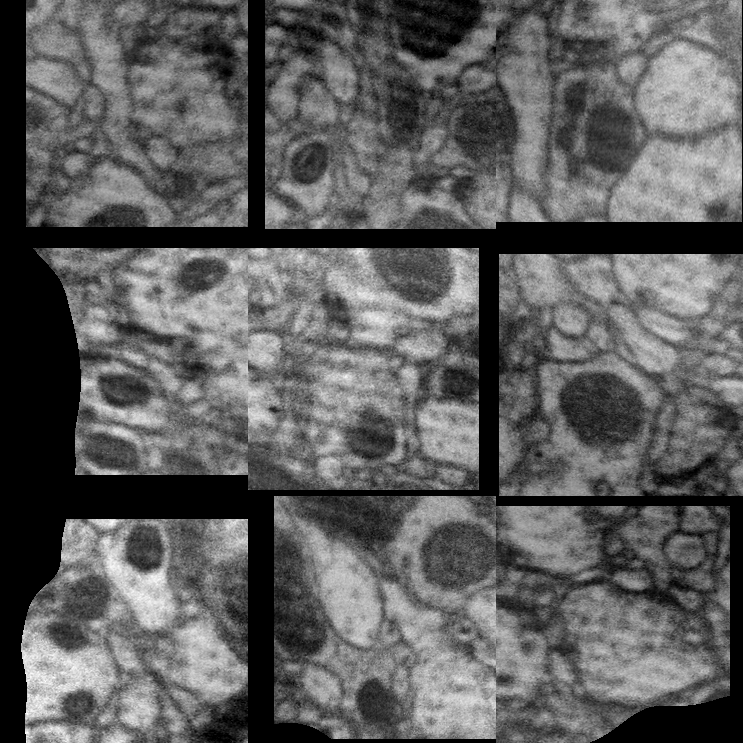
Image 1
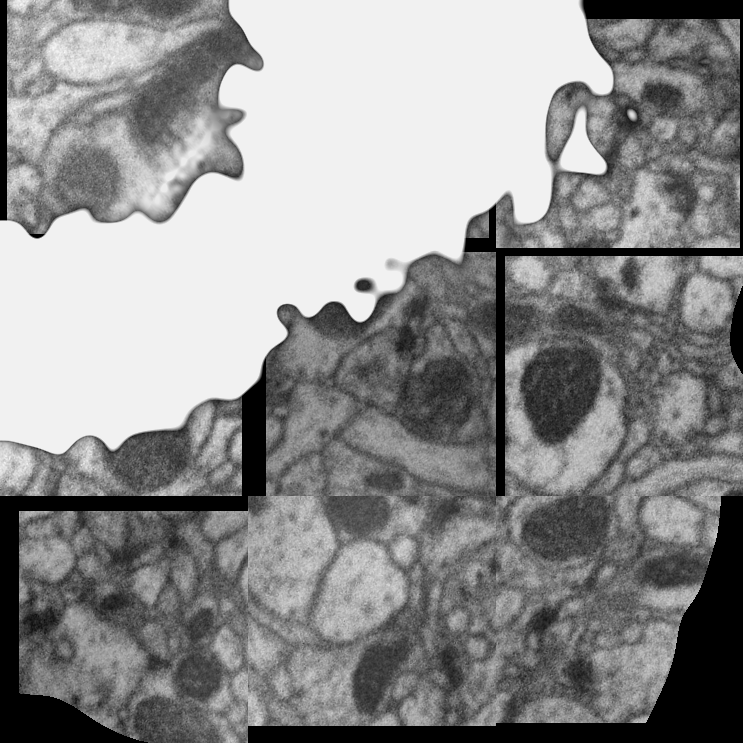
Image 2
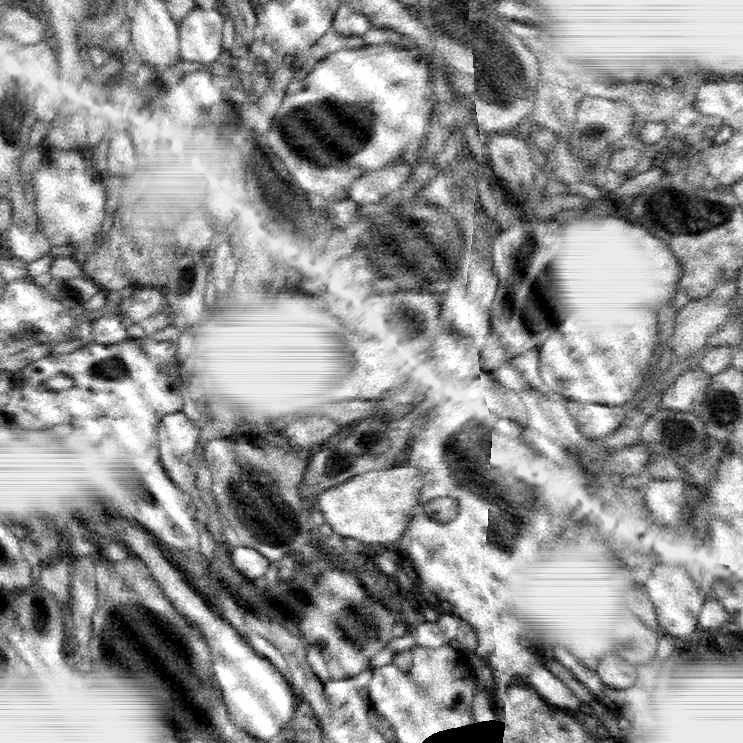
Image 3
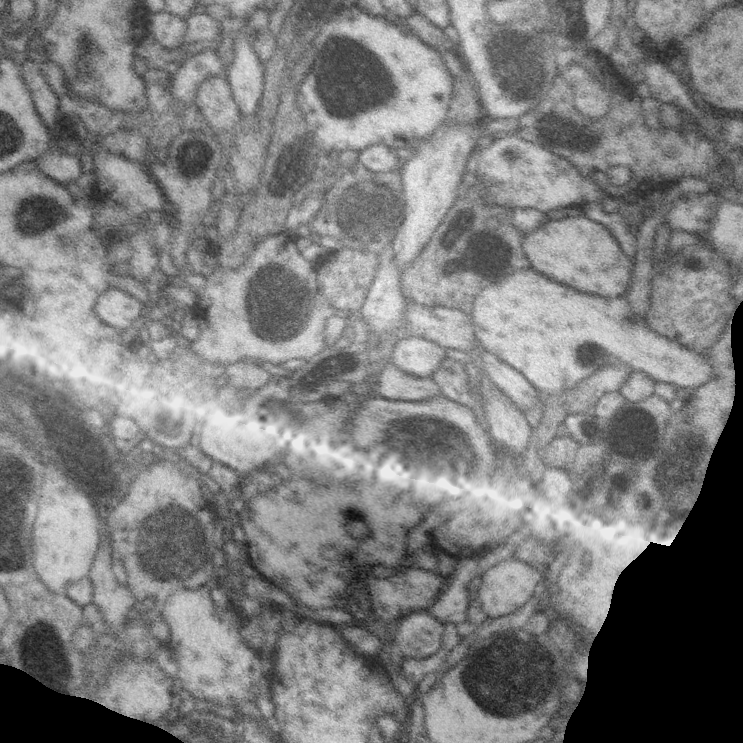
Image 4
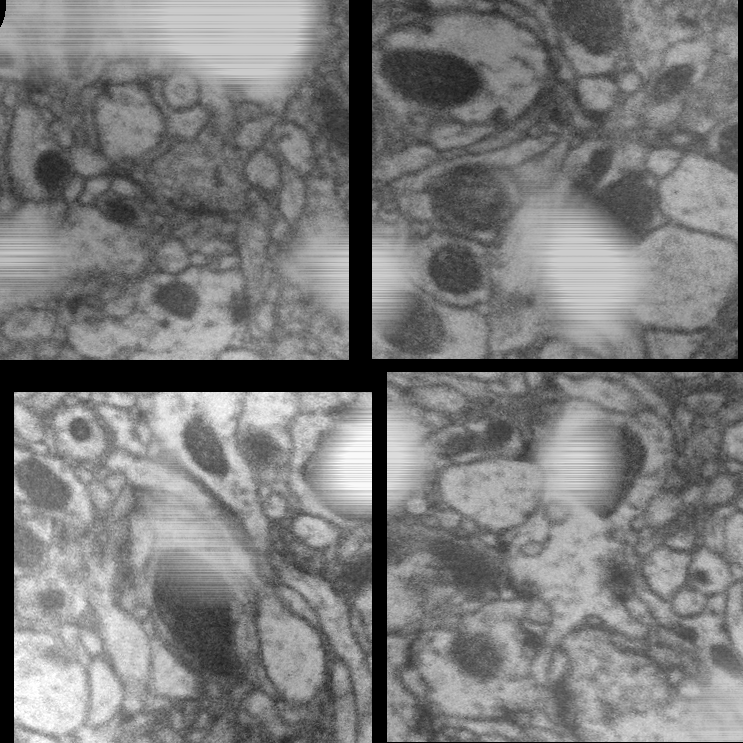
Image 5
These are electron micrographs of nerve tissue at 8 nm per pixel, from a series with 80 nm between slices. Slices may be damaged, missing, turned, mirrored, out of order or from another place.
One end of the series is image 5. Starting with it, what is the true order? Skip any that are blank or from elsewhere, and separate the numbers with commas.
5, 3, 2, 1, 4

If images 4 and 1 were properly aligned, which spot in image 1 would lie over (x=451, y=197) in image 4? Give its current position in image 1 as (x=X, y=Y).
(x=549, y=81)

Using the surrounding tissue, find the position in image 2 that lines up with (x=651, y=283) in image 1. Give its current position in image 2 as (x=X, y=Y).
(x=268, y=513)

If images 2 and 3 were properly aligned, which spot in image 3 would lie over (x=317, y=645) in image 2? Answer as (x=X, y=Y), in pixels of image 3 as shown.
(x=677, y=277)

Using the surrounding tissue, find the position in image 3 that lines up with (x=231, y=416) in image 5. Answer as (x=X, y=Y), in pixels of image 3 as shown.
(x=149, y=447)

